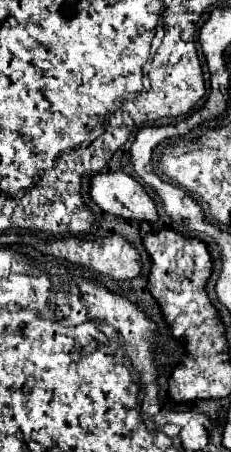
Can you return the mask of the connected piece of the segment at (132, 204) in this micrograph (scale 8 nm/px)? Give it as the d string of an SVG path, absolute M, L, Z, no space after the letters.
M124 172L92 176L90 198L100 210L126 220L144 220L150 224L158 220L154 200L144 192L142 184Z

